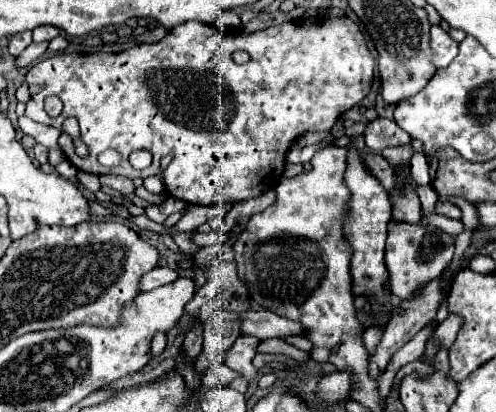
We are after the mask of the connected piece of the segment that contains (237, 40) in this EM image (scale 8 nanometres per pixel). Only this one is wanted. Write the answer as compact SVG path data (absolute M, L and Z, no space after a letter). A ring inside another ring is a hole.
M341 17L341 19L319 19L311 25L307 23L283 23L283 25L277 25L277 27L269 27L269 29L263 29L263 31L255 31L255 33L241 33L241 31L233 31L231 33L219 33L213 25L207 25L207 23L201 23L201 21L187 21L183 25L177 25L175 29L171 29L159 43L143 43L143 45L137 45L129 51L121 51L121 53L101 53L101 51L95 51L95 53L57 53L53 57L47 57L47 59L41 59L39 63L31 65L29 71L27 71L27 83L33 83L33 85L43 85L43 89L33 95L29 101L27 101L27 111L25 115L37 123L43 123L43 125L51 125L51 127L57 127L61 129L63 121L67 117L77 117L79 121L79 127L81 127L81 141L87 145L89 149L89 155L87 157L79 157L75 153L75 143L73 139L67 135L67 133L61 133L59 137L59 145L63 149L63 153L67 155L67 159L75 165L75 167L81 167L83 171L87 173L95 173L95 175L123 175L123 177L129 177L129 179L135 179L135 177L149 177L149 175L157 175L161 173L163 175L163 183L165 183L165 189L169 195L177 197L177 199L183 199L187 203L193 203L193 205L217 205L217 203L235 203L235 201L243 201L243 199L251 199L251 197L257 197L261 193L265 193L267 189L271 189L283 175L283 159L285 159L285 153L289 151L291 143L307 133L307 131L331 131L331 127L335 125L335 121L339 119L341 113L345 113L347 109L359 105L359 101L369 93L369 87L371 87L371 81L373 81L373 67L375 67L375 61L373 57L369 55L369 49L365 45L365 39L361 41L361 31L357 27L357 23L353 23L351 19L347 17ZM235 51L247 51L251 55L249 63L245 65L237 65L235 67L235 61L231 59L231 55ZM49 95L57 95L61 101L63 101L63 111L59 117L49 117L45 113L45 97ZM105 149L117 149L121 155L123 155L123 161L119 167L103 167L97 163L97 155ZM137 149L147 149L153 153L153 163L143 169L143 171L137 171L131 167L129 163L129 155ZM163 157L171 157L169 165L167 167L161 167L161 159Z

